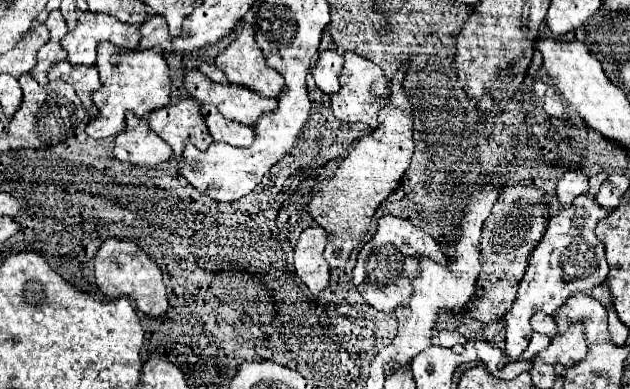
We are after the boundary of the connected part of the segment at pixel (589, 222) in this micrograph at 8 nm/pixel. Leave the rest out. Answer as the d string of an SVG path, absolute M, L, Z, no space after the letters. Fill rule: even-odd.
M580 195L576 197L574 205L562 207L554 217L550 217L548 227L540 243L530 255L528 269L524 273L524 279L520 281L518 297L508 311L506 319L506 341L504 341L504 355L510 361L518 361L522 353L528 349L532 327L530 317L536 311L542 311L546 315L554 315L568 297L580 291L588 291L600 283L606 281L608 275L608 263L604 257L604 245L594 235L594 227L600 219L608 215L608 209L596 205L592 197Z

